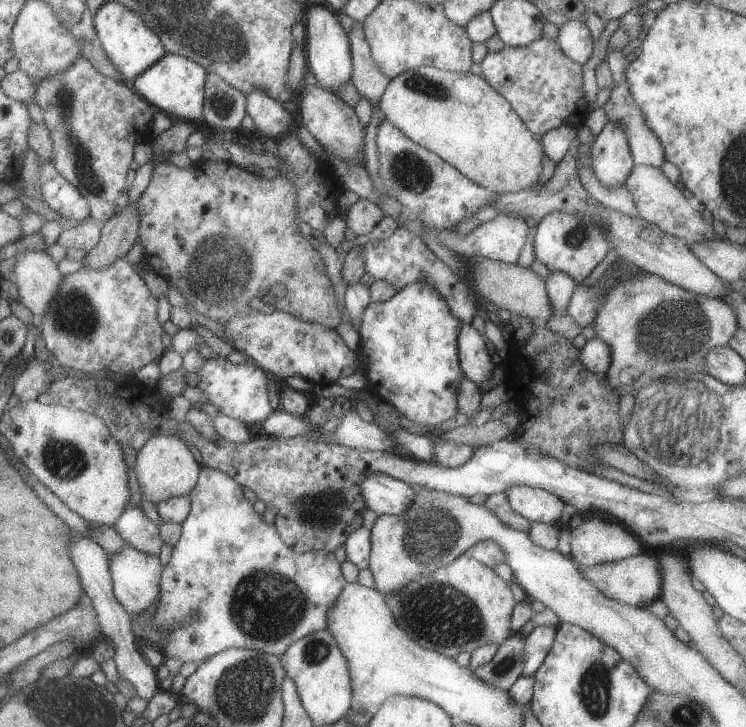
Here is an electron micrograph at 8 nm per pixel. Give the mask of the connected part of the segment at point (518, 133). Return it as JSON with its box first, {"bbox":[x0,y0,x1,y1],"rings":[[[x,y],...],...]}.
{"bbox":[380,66,544,194],"rings":[[[423,66],[391,79],[380,110],[413,141],[431,149],[468,180],[496,194],[531,189],[544,170],[542,141],[526,128],[510,103],[482,75]]]}

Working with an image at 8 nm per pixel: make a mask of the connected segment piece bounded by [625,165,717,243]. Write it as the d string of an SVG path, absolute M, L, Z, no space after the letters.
M635 165L630 176L626 179L625 185L632 194L632 198L634 198L634 204L638 208L639 215L650 224L656 224L664 232L686 240L688 243L711 243L717 238L712 224L708 224L702 218L701 212L691 206L683 191L676 184L673 184L660 168Z

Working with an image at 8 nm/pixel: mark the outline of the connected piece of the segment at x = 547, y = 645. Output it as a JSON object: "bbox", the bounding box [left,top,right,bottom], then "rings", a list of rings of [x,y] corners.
{"bbox":[523,625,558,676],"rings":[[[554,625],[538,626],[526,637],[523,676],[533,676],[538,668],[542,666],[548,652],[552,650],[557,630],[558,626]]]}

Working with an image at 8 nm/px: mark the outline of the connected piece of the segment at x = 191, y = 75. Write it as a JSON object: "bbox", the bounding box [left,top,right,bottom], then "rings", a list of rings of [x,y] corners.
{"bbox":[133,52,208,122],"rings":[[[169,52],[158,64],[138,76],[133,85],[155,107],[171,118],[200,122],[205,118],[208,72],[203,64],[192,58]]]}

